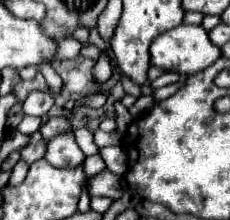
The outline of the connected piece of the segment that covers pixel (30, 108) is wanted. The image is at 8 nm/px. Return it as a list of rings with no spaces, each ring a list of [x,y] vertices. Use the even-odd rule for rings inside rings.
[[[30,91],[26,101],[22,103],[22,111],[26,115],[44,117],[54,105],[54,95],[50,91]]]

